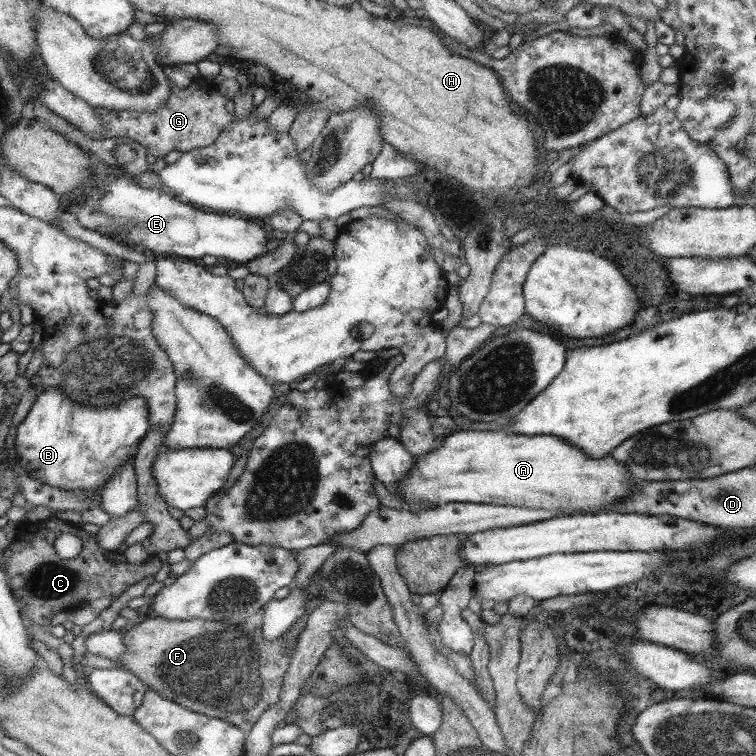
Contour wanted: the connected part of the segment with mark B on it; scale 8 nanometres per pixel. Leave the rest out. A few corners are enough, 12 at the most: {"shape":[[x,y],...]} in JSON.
{"shape":[[38,391],[15,432],[41,484],[100,494],[150,426],[141,396],[107,407]]}

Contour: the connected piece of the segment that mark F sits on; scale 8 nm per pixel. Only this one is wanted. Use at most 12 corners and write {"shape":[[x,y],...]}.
{"shape":[[148,617],[117,666],[247,734],[294,656],[237,625]]}

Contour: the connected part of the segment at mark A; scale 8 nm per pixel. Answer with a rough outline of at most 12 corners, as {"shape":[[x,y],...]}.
{"shape":[[460,429],[413,458],[404,507],[578,512],[633,491],[558,437]]}

